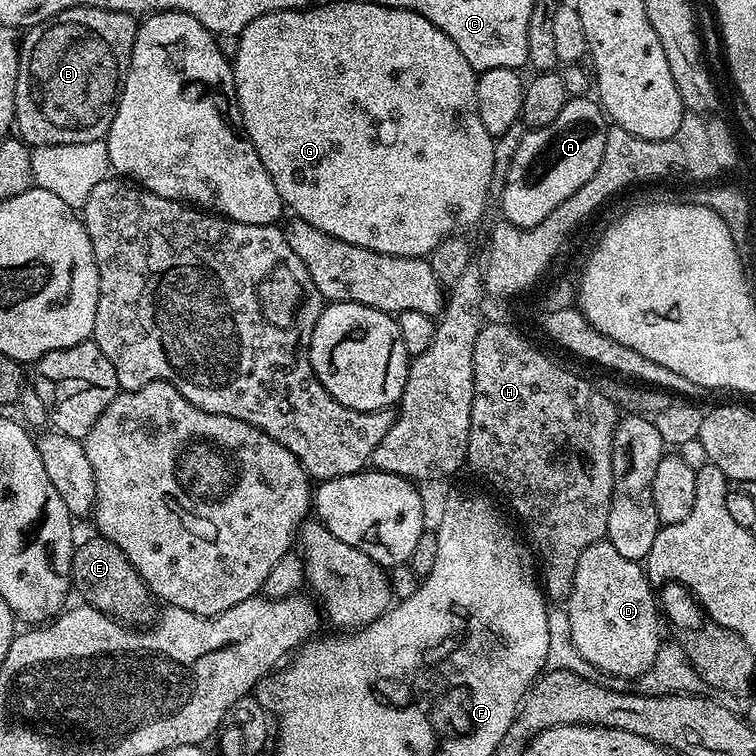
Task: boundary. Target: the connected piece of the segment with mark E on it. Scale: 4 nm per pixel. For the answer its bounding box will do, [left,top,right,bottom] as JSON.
[71,534,158,626]

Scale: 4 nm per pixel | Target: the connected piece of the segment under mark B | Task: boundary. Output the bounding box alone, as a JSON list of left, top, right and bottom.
[14,8,137,149]

